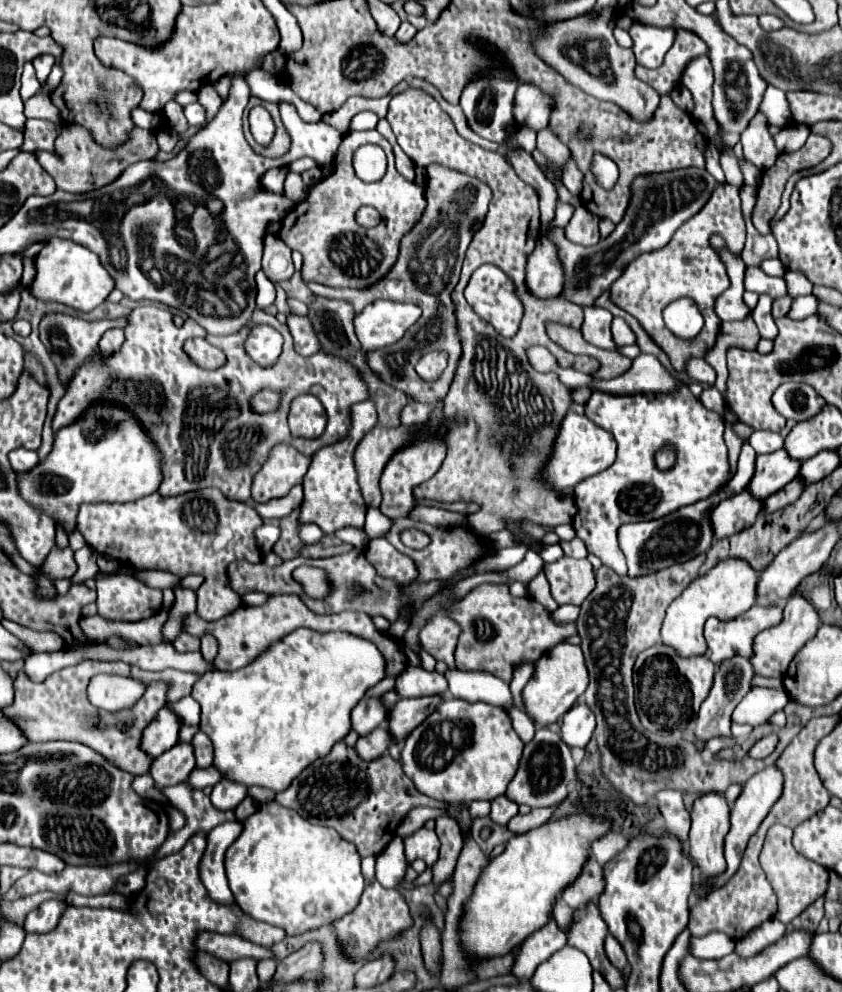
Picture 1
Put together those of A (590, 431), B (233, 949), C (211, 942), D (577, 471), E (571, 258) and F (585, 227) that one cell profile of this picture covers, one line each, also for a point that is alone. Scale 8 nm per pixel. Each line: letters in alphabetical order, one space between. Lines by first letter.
A D
B C
E
F

